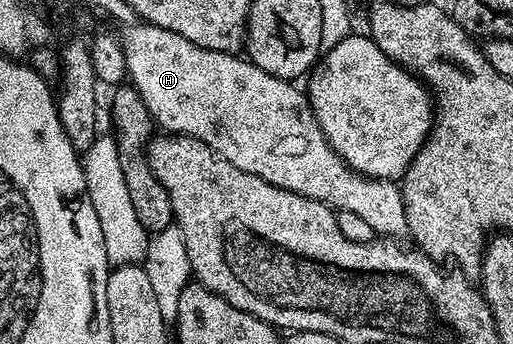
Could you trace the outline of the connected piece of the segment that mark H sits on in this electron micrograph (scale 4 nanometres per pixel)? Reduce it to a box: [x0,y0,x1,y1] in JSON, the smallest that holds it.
[119,23,409,240]

